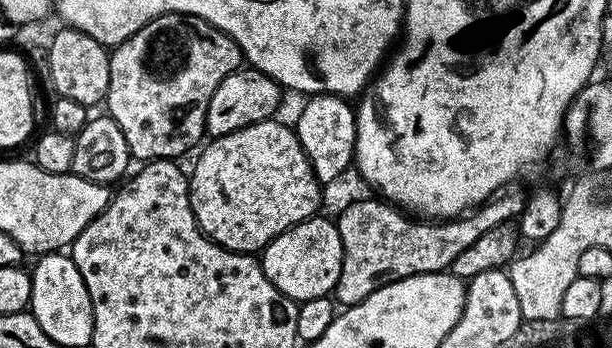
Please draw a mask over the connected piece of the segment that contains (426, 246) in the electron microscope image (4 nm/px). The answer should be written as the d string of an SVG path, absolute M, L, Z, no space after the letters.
M510 184L496 190L492 198L464 216L448 220L418 220L384 200L373 198L361 198L343 207L341 215L335 218L339 240L343 244L343 264L335 298L345 308L367 300L371 292L389 282L398 282L416 274L448 271L455 256L460 256L470 244L475 244L483 232L491 232L491 228L499 224L520 219L525 213L527 194L517 184Z

